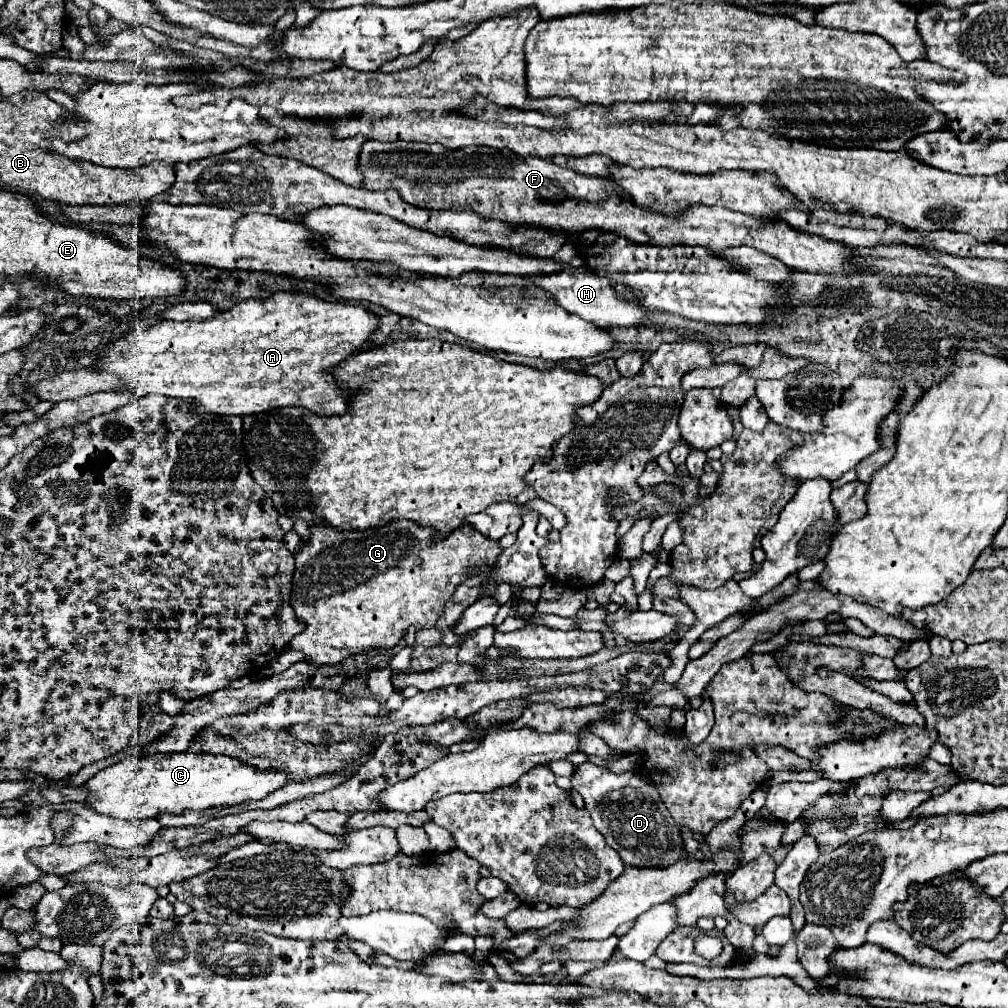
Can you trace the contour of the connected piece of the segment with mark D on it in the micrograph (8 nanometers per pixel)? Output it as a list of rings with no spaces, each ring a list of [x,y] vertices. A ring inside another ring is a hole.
[[[584,762],[572,776],[572,788],[584,798],[584,808],[590,812],[594,826],[626,866],[666,868],[684,858],[686,848],[680,830],[644,772],[630,770],[618,776],[592,762]]]

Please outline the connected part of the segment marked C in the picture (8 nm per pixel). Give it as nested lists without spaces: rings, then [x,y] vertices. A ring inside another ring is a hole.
[[[178,752],[128,758],[100,770],[84,786],[88,788],[86,806],[98,814],[142,822],[160,814],[182,814],[186,810],[206,810],[214,806],[236,806],[246,800],[262,800],[286,784],[286,778],[274,772],[258,772],[236,758],[222,754]]]

